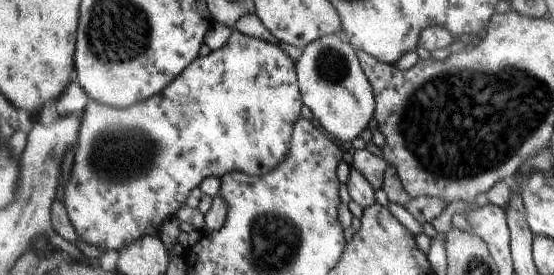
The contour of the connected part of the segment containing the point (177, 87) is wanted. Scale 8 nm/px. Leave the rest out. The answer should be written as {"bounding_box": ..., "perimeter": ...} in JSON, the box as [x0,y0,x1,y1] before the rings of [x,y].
{"bounding_box":[62,29,303,251],"perimeter":[[[234,29],[224,47],[211,52],[205,57],[198,56],[184,71],[169,83],[160,93],[154,94],[151,98],[140,100],[140,103],[127,108],[113,108],[96,100],[84,108],[80,115],[81,122],[78,128],[78,139],[75,145],[75,155],[72,163],[70,178],[66,180],[64,199],[62,203],[68,214],[72,227],[85,241],[103,251],[117,251],[127,245],[136,242],[144,236],[158,236],[161,225],[170,218],[174,218],[177,209],[187,203],[189,193],[194,188],[199,188],[203,179],[210,176],[222,177],[225,173],[241,171],[251,176],[263,176],[272,171],[280,162],[283,162],[290,149],[291,135],[294,131],[294,124],[300,118],[300,109],[303,101],[297,84],[294,61],[279,48],[279,45],[270,44],[258,38],[253,38],[238,32]]]}

